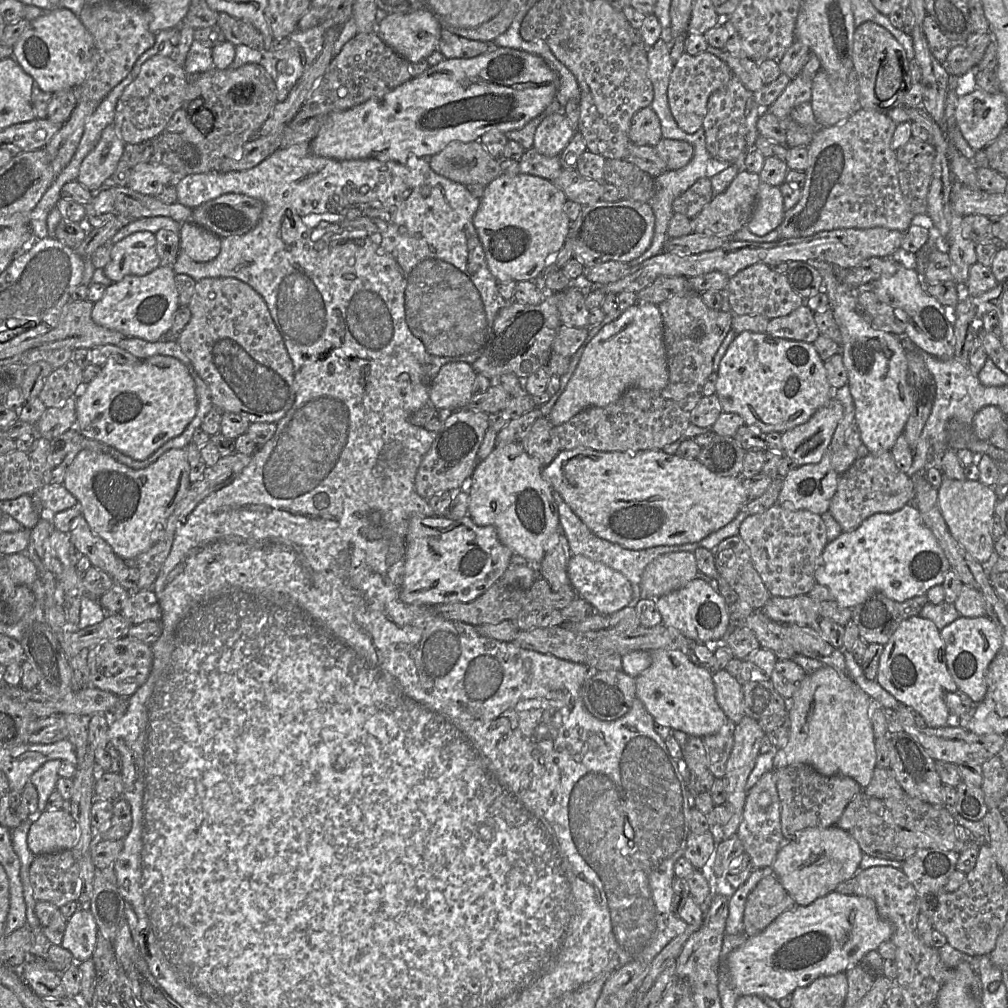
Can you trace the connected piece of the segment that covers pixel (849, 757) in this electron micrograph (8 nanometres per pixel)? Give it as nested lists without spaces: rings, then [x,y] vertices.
[[[823,666],[807,675],[789,701],[787,726],[788,743],[779,749],[773,759],[774,769],[801,763],[814,768],[823,776],[844,775],[853,778],[862,789],[873,777],[876,765],[875,735],[869,717],[871,697],[851,678],[841,675],[834,668]]]

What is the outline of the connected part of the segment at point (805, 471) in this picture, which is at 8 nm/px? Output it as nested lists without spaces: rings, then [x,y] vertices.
[[[854,406],[845,407],[843,417],[838,423],[832,440],[820,462],[800,465],[783,479],[777,502],[780,506],[788,510],[807,510],[818,515],[823,515],[829,510],[831,500],[837,490],[840,476],[832,467],[832,454],[835,449],[839,450],[842,448],[845,432],[854,422]]]

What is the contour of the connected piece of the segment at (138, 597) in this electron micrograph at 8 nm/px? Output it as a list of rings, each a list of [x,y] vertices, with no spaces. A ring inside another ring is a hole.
[[[146,589],[131,594],[119,614],[131,624],[139,624],[148,620],[160,621],[162,610],[153,590]]]

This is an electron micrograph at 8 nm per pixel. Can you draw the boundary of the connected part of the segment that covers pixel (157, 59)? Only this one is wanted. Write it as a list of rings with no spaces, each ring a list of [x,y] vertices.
[[[155,55],[146,60],[116,104],[113,125],[124,142],[139,144],[164,132],[173,114],[183,105],[188,83],[189,76],[184,68],[171,57]]]

